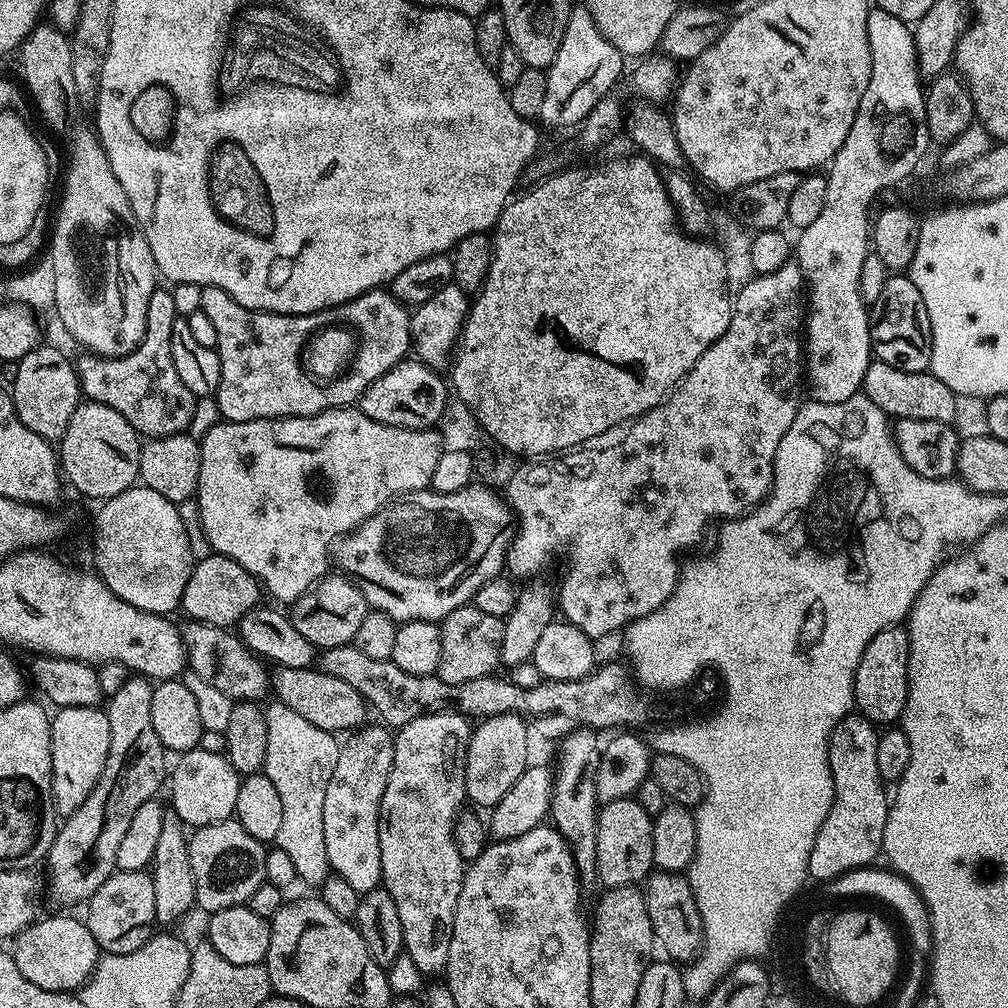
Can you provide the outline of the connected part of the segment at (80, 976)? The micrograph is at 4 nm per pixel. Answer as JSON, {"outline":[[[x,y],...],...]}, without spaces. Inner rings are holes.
{"outline":[[[48,916],[39,920],[23,928],[15,937],[16,949],[10,952],[12,961],[18,966],[22,978],[34,982],[34,986],[42,986],[42,990],[51,992],[75,993],[88,983],[96,961],[102,955],[94,934],[90,934],[83,919],[75,920],[72,916]]]}

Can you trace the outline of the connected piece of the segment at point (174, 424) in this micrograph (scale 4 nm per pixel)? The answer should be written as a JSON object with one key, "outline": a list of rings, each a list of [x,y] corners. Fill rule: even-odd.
{"outline":[[[164,286],[157,287],[148,300],[148,321],[146,322],[144,337],[133,352],[125,356],[111,358],[84,354],[78,360],[81,393],[93,404],[105,404],[118,410],[118,414],[122,414],[122,418],[126,418],[126,422],[130,422],[130,426],[144,438],[178,436],[187,433],[189,431],[188,423],[191,422],[192,415],[196,412],[198,398],[190,390],[186,390],[182,378],[178,378],[178,370],[174,370],[174,358],[170,350],[170,342],[172,341],[174,322],[177,318],[171,291],[167,287],[164,289]]]}

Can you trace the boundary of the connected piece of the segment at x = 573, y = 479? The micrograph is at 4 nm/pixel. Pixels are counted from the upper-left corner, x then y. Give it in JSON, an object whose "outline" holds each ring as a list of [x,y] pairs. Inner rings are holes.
{"outline":[[[795,262],[783,264],[781,268],[774,270],[774,274],[766,274],[765,276],[755,275],[746,287],[739,289],[739,291],[735,293],[734,303],[732,305],[732,317],[730,318],[730,326],[726,326],[726,334],[722,334],[722,338],[715,340],[715,342],[713,342],[711,346],[709,346],[709,348],[702,354],[702,358],[698,358],[698,362],[694,362],[692,369],[684,375],[683,380],[676,385],[671,395],[661,400],[660,404],[658,406],[654,406],[649,412],[643,412],[641,416],[637,416],[635,420],[631,421],[631,423],[627,425],[628,433],[621,438],[620,444],[612,444],[609,448],[600,449],[592,448],[596,446],[584,446],[579,450],[572,450],[567,454],[557,455],[555,458],[544,458],[539,462],[533,463],[536,465],[534,465],[529,472],[524,469],[524,466],[517,467],[516,473],[512,475],[510,482],[506,486],[506,499],[508,503],[511,504],[512,511],[518,521],[516,536],[512,539],[512,545],[508,547],[508,558],[506,561],[507,571],[509,573],[532,572],[539,566],[539,564],[545,562],[547,556],[550,555],[551,552],[556,552],[559,548],[568,548],[568,573],[565,574],[564,581],[560,584],[560,592],[558,588],[558,608],[559,611],[560,608],[564,611],[563,619],[567,621],[567,623],[578,626],[578,630],[582,630],[588,636],[593,638],[604,636],[607,632],[614,631],[615,628],[617,628],[617,630],[622,630],[633,620],[637,620],[646,614],[650,614],[656,610],[658,606],[664,604],[672,593],[673,588],[675,588],[678,579],[676,552],[694,543],[695,540],[699,538],[700,531],[702,531],[703,528],[715,518],[715,516],[720,516],[719,518],[735,518],[737,516],[743,516],[745,512],[755,508],[756,505],[759,504],[765,496],[767,496],[769,488],[772,487],[772,463],[776,457],[778,442],[782,442],[782,434],[786,434],[786,430],[790,430],[790,422],[794,422],[798,407],[798,399],[796,400],[796,383],[798,383],[799,380],[801,383],[802,380],[802,293],[805,291],[805,288],[806,285],[804,282],[804,275],[800,272],[800,265]]]}

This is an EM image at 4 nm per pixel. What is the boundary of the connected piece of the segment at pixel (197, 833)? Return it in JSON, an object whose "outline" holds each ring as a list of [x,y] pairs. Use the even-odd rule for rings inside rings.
{"outline":[[[235,818],[211,824],[205,828],[195,829],[188,841],[190,850],[190,866],[194,870],[194,886],[196,887],[196,904],[211,914],[223,908],[232,908],[236,904],[247,905],[251,896],[266,881],[266,854],[268,848],[258,838],[246,834]]]}

